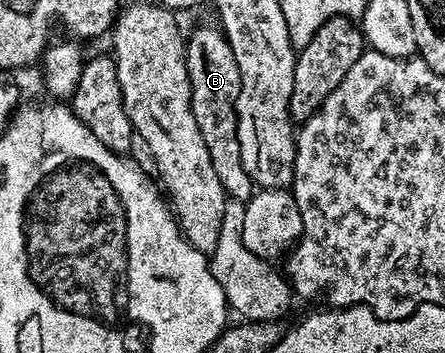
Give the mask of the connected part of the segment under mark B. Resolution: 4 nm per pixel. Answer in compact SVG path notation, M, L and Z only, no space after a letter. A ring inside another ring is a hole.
M210 25L189 34L186 62L192 91L192 115L196 115L196 127L200 127L200 135L204 135L204 147L208 147L212 167L220 179L220 187L224 187L227 198L247 202L254 196L256 186L244 169L244 159L240 159L236 99L242 84L240 67L236 67L236 55L226 41L226 34L221 28L214 26L213 29Z

